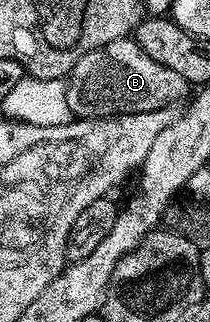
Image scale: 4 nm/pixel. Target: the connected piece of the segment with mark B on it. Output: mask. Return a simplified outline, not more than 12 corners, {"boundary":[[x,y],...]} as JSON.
{"boundary":[[133,37],[70,69],[75,119],[173,107],[188,83]]}

